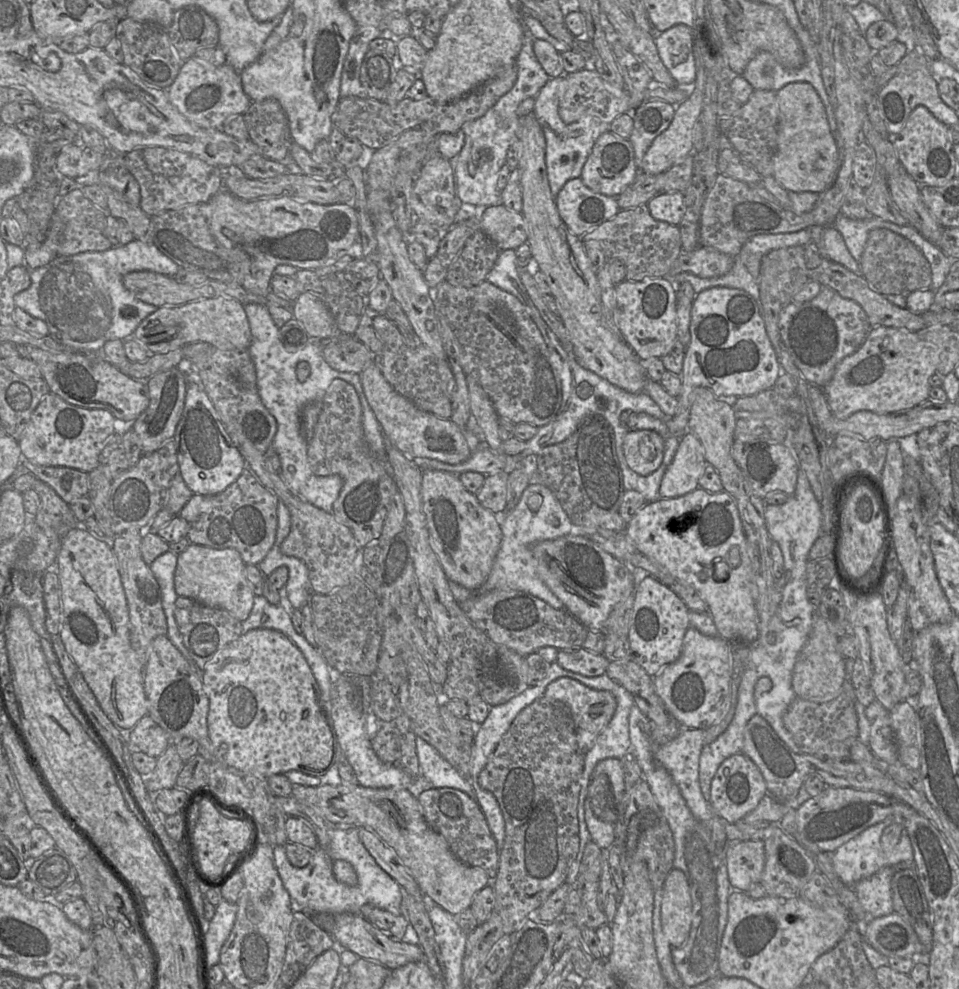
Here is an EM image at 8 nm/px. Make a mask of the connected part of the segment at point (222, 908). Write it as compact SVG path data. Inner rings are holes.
M223 900L215 907L215 914L205 930L208 968L219 963L221 949L233 929L236 914L236 903Z

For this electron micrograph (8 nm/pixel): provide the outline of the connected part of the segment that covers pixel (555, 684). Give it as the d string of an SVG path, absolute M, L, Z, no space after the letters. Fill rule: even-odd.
M572 678L552 681L547 685L543 697L560 701L569 707L575 723L578 747L583 754L593 747L597 737L607 727L617 708L617 700L611 692L589 688Z

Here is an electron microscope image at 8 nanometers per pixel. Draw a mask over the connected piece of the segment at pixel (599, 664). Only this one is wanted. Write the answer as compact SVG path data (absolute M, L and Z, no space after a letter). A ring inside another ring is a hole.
M583 648L560 650L556 663L562 668L586 677L605 675L610 661L603 653L593 653Z

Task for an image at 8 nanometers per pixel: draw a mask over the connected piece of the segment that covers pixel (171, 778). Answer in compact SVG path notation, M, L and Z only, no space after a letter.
M171 743L166 751L157 758L157 764L150 775L143 776L149 792L176 787L178 775L184 762L180 758L175 743Z

